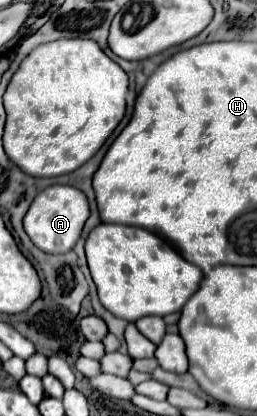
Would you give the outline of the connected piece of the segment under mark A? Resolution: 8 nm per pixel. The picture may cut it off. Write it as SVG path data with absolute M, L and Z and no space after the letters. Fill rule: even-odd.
M49 186L37 194L29 212L23 218L23 224L25 232L39 250L47 254L65 254L79 240L87 218L89 218L89 204L81 190L73 186Z

